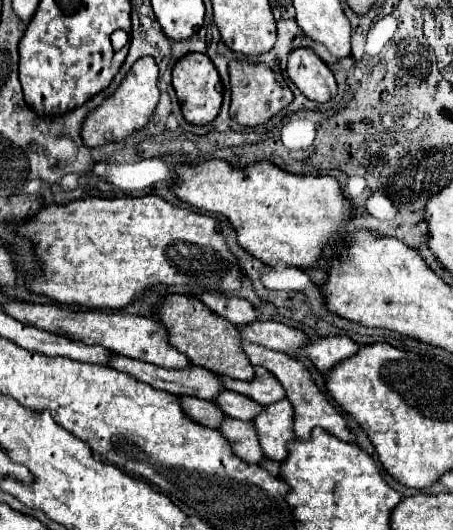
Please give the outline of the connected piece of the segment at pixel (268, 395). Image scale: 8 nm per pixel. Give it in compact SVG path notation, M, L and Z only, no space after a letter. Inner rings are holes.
M255 367L253 381L237 381L237 379L229 379L229 377L221 377L221 381L225 381L227 389L247 395L261 405L269 405L269 403L277 403L277 401L285 399L285 389L265 367Z

